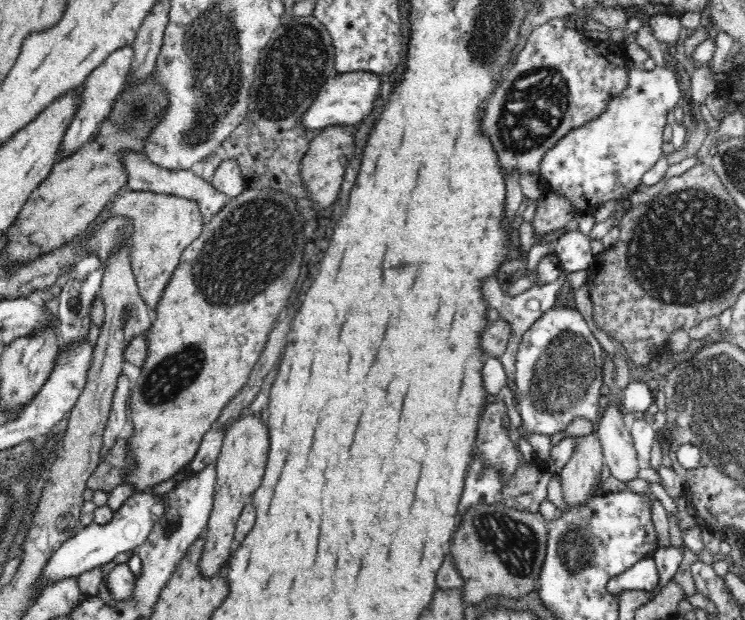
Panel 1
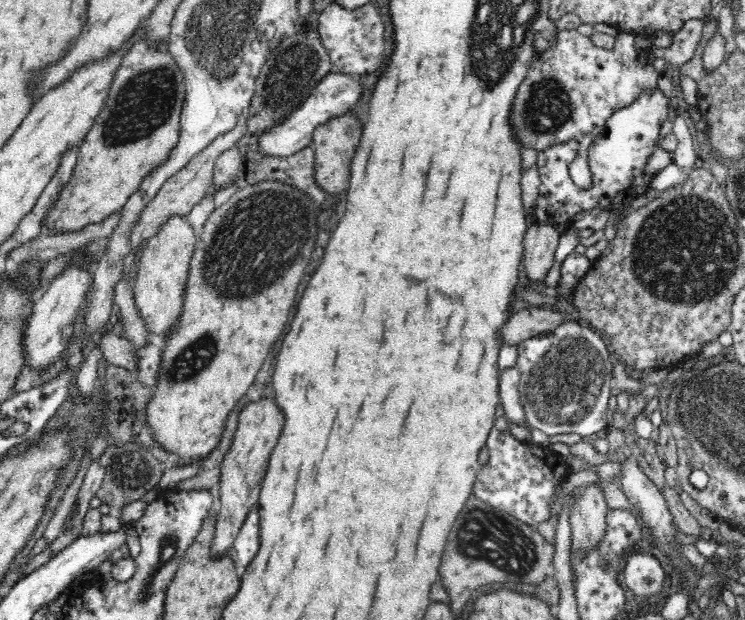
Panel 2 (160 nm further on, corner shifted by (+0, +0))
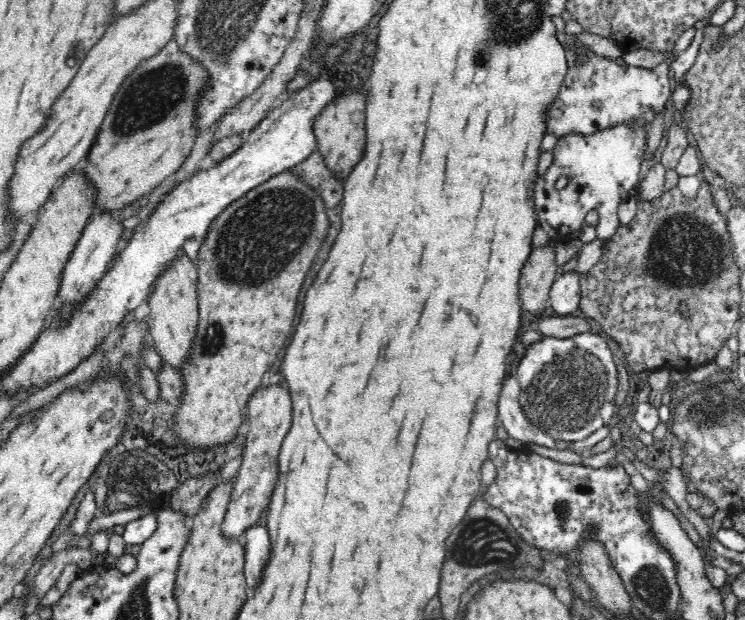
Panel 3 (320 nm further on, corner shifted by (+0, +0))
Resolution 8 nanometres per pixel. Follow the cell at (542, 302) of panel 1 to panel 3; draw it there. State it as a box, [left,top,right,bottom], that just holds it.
[497,376,556,448]

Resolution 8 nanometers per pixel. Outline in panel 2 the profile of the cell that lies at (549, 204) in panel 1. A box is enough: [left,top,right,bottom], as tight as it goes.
[523,223,559,286]

